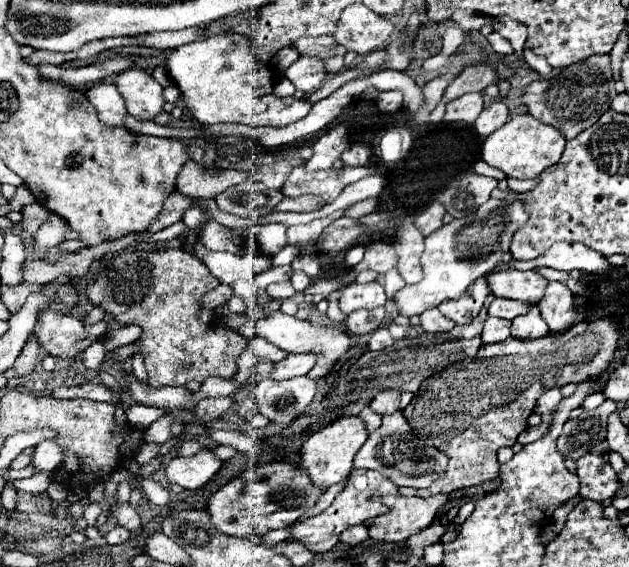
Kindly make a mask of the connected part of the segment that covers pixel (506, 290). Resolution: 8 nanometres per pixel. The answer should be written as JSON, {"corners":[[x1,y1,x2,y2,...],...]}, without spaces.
{"corners":[[497,271,489,273,487,281,495,297,519,299,519,301,539,301,545,293,549,281,537,271]]}

